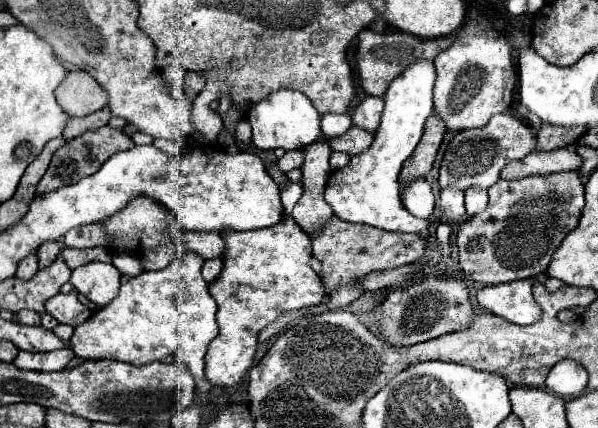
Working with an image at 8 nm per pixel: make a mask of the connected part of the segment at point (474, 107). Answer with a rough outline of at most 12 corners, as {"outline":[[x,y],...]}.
{"outline":[[467,20],[435,58],[435,114],[447,130],[505,112],[511,46]]}

